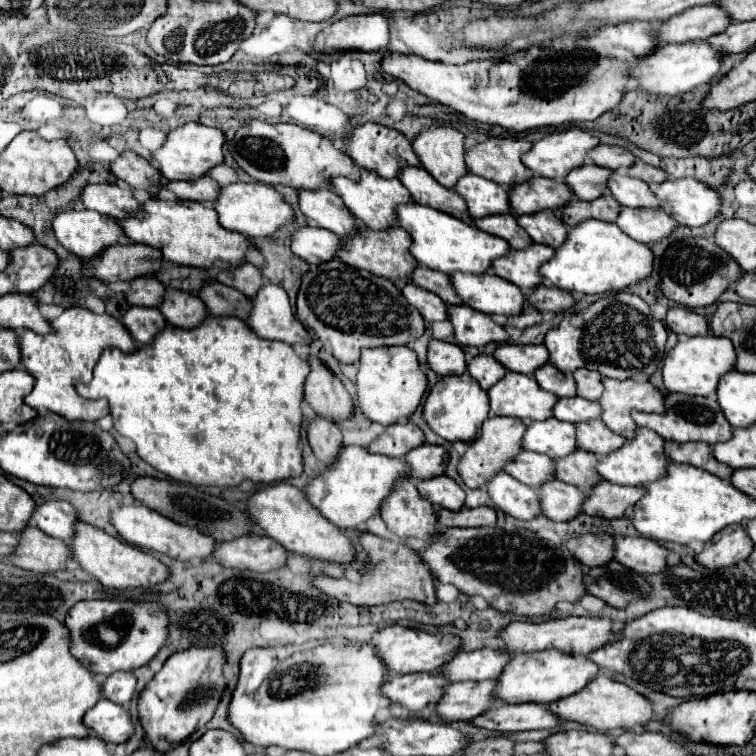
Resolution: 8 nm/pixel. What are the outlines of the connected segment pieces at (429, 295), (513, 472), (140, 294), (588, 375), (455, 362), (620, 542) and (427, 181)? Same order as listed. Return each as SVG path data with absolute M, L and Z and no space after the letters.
M405 284L403 296L409 300L409 304L413 304L421 312L421 316L427 322L447 320L447 304L443 304L443 300L437 294L419 288L415 284Z
M523 450L505 466L505 472L531 488L539 488L547 480L555 478L555 462L545 454Z
M137 278L131 282L131 290L127 294L127 302L131 306L153 306L157 308L163 302L165 296L165 286L155 278Z
M581 368L577 372L573 372L573 378L577 382L577 396L585 398L585 400L599 400L603 394L603 376L599 372Z
M431 340L429 350L427 350L429 366L439 374L439 376L449 376L449 374L463 374L467 370L465 354L461 346L443 342L443 340Z
M617 538L615 560L639 574L661 574L667 570L671 550L651 538Z
M405 168L399 176L403 186L411 192L413 200L423 206L437 208L441 212L447 212L465 224L473 224L473 218L467 212L465 198L459 196L455 190L449 190L441 186L425 168Z

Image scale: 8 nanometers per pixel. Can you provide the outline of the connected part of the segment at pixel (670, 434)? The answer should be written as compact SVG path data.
M669 394L665 398L665 414L643 414L643 412L633 412L633 418L637 426L647 426L661 434L667 442L707 442L707 444L717 444L717 442L727 442L733 436L733 426L727 422L723 416L717 396L687 396L687 394Z

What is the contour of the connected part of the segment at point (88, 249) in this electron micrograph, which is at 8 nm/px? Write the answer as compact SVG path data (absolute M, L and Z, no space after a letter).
M93 210L59 212L53 220L53 230L69 252L85 260L93 260L105 248L125 242L121 226L113 218Z

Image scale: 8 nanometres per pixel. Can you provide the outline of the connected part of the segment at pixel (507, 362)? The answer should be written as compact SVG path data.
M501 344L493 354L507 370L519 374L533 374L545 362L549 362L549 350L541 346L519 346L519 344Z

